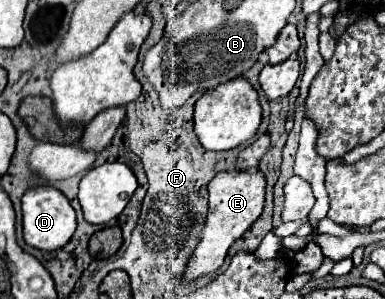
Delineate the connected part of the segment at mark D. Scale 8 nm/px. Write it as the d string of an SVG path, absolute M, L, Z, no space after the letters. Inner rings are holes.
M50 185L30 187L22 197L22 219L24 219L24 241L42 251L60 249L70 241L76 229L76 213L62 191Z

